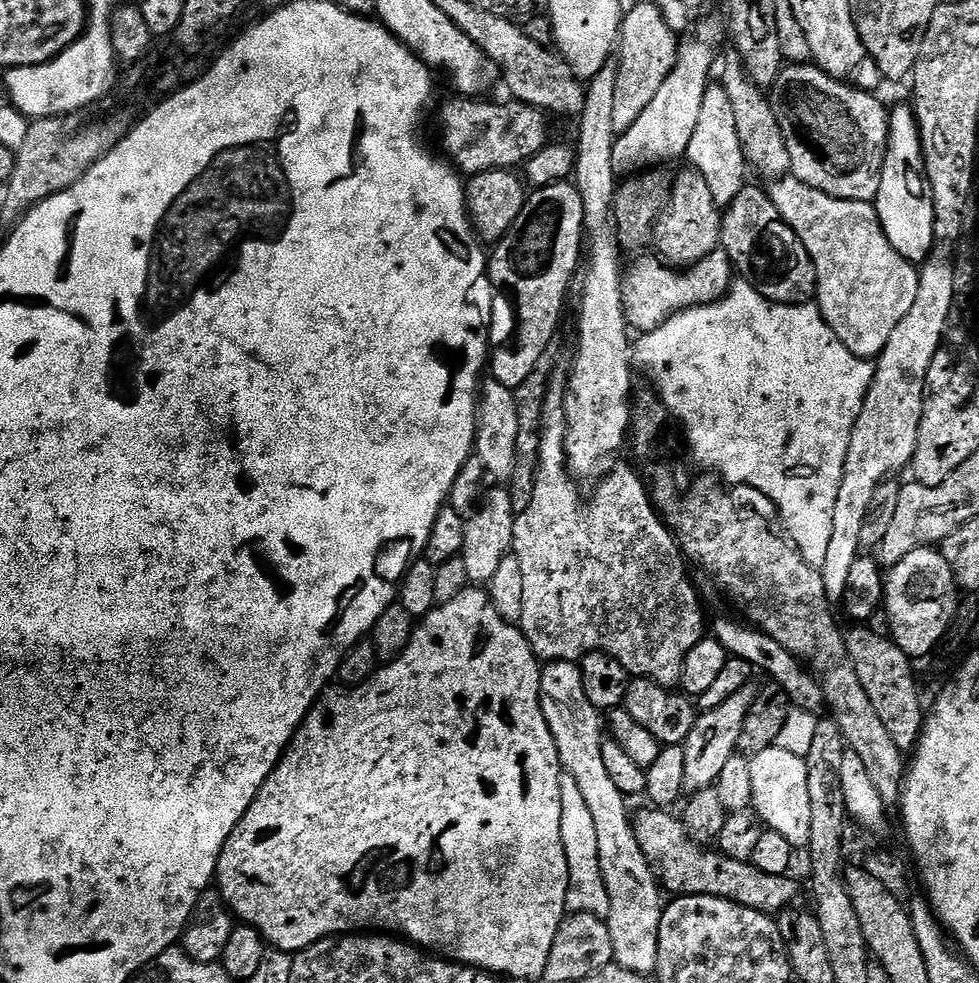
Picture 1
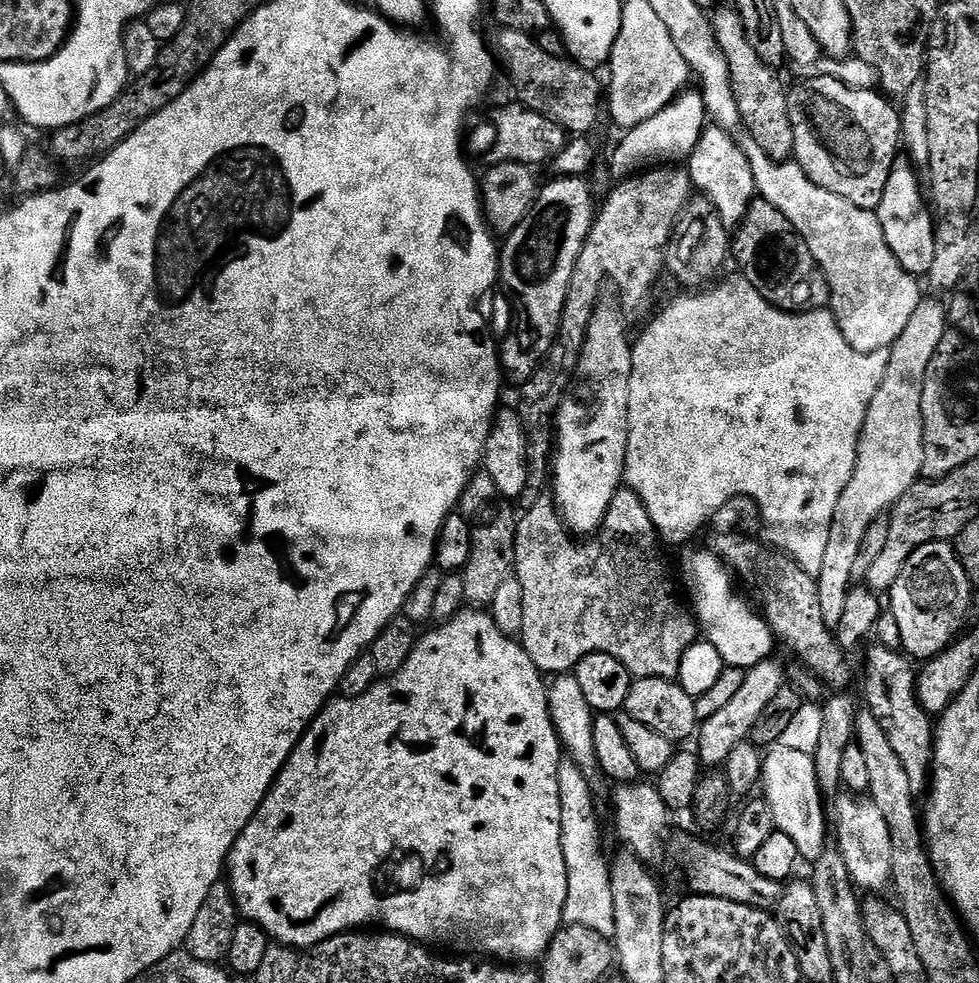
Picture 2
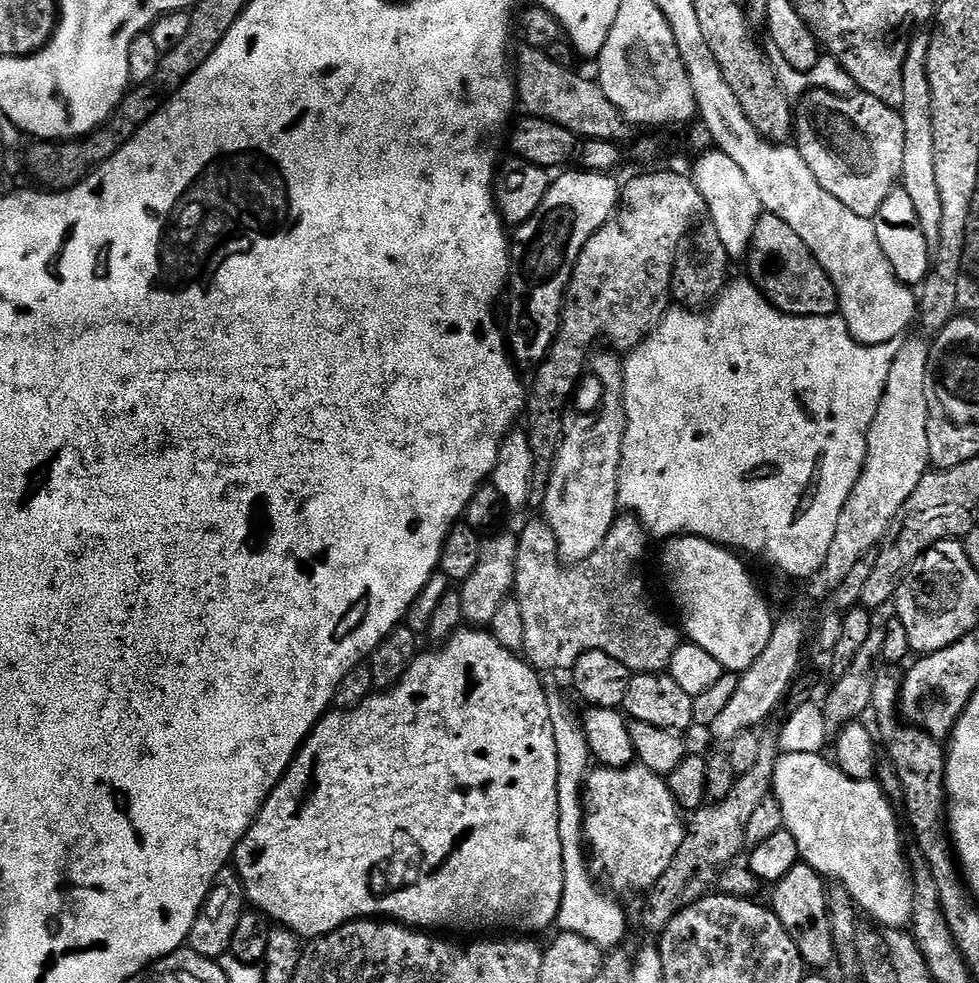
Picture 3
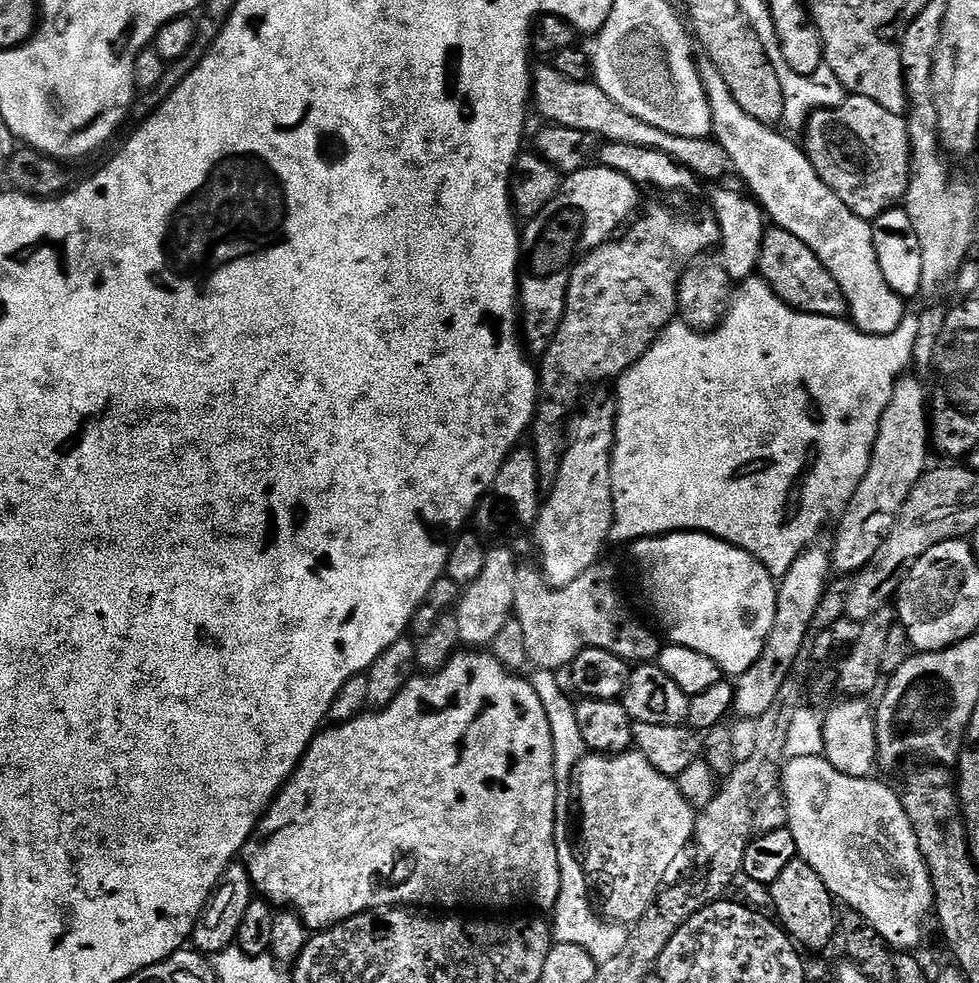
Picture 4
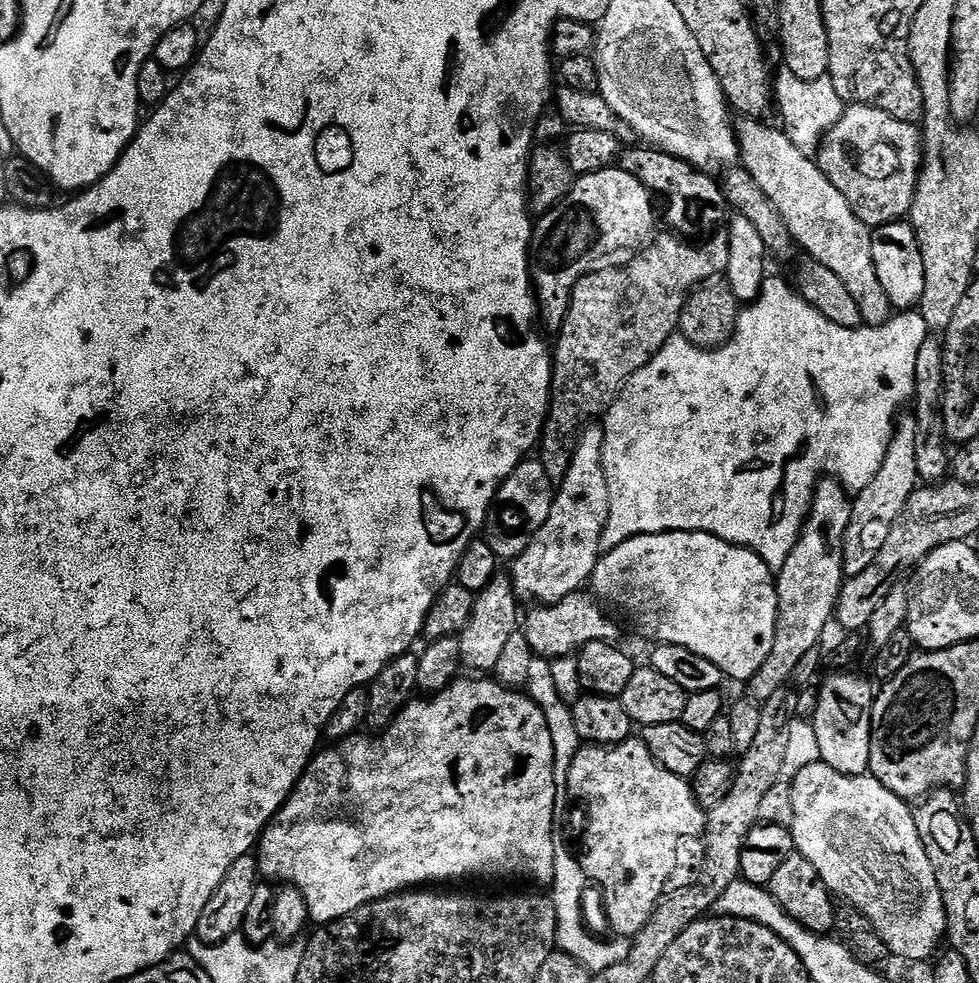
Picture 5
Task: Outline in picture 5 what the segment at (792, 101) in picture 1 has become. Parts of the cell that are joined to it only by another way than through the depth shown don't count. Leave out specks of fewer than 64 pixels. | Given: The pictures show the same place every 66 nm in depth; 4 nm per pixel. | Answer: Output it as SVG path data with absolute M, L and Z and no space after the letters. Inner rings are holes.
M869 104L845 107L842 118L824 136L818 153L826 178L847 198L859 220L872 230L903 221L911 213L923 159L921 129Z

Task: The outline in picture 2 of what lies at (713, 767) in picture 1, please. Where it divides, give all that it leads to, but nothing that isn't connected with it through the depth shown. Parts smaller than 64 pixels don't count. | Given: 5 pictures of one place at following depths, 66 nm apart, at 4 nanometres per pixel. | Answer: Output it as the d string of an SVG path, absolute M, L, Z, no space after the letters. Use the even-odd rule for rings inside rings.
M776 658L763 660L760 665L747 669L742 687L734 693L733 700L724 709L718 710L718 714L714 714L714 718L703 721L699 725L698 741L700 740L700 748L698 747L698 757L701 765L723 765L724 759L730 754L730 750L734 750L734 746L738 746L744 740L749 739L752 727L758 721L758 717L762 715L762 710L765 710L766 704L786 683L784 668L776 660Z

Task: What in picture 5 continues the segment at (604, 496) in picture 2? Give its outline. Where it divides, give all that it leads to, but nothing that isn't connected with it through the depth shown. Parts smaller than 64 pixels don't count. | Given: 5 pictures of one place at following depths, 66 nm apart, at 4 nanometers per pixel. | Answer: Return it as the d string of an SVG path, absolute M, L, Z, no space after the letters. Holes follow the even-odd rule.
M589 426L584 429L579 444L576 445L576 453L570 462L570 470L566 470L564 479L559 481L558 491L554 498L554 506L550 510L550 518L546 518L546 522L540 528L535 529L534 535L531 537L527 550L519 556L517 560L511 561L510 575L512 584L516 587L517 597L521 601L536 600L537 605L543 606L546 604L557 604L562 598L566 598L570 594L581 591L591 581L592 572L596 569L596 563L602 555L602 545L604 543L604 527L608 521L608 511L610 510L610 490L608 489L608 479L604 473L604 430L600 426Z

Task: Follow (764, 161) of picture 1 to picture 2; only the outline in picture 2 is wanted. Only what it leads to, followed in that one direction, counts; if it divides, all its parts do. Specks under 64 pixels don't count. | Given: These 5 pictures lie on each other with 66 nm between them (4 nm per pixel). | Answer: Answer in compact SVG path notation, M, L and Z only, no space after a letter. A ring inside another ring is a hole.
M735 7L720 8L716 13L713 11L710 21L714 38L726 58L732 97L738 106L738 114L744 124L745 132L748 132L754 142L758 142L758 146L772 160L787 161L794 150L794 132L790 126L785 85L780 85L779 78L772 73L775 72L773 65L758 58L754 46L750 46L746 30Z

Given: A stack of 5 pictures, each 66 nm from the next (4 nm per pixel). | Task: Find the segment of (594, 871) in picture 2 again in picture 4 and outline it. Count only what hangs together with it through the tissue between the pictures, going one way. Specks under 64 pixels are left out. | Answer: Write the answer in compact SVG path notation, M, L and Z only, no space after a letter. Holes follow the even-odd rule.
M540 670L535 675L531 677L531 681L538 698L542 698L542 706L546 710L546 718L550 722L550 734L554 742L554 770L556 771L556 849L560 867L560 889L556 907L550 912L552 935L555 943L582 946L601 965L616 957L624 949L628 941L629 929L623 924L617 924L605 918L598 908L598 913L596 913L596 908L592 905L591 898L588 897L590 885L588 876L584 872L584 862L578 855L578 844L576 852L572 832L568 829L572 824L572 816L568 813L568 803L571 800L573 803L574 800L576 767L580 765L580 759L586 755L582 733L578 730L576 705L573 697L568 697L564 693L563 686L556 681L557 673L555 671Z

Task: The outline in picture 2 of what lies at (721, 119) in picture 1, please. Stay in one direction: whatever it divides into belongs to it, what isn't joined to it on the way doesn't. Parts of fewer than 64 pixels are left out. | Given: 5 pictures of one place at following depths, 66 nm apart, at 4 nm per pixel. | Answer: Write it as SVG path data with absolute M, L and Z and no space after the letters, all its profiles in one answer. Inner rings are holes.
M705 127L704 133L698 138L698 146L694 146L692 155L686 161L686 167L693 189L712 203L712 209L722 223L725 226L739 226L746 210L758 196L752 167L748 165L740 145L722 129Z

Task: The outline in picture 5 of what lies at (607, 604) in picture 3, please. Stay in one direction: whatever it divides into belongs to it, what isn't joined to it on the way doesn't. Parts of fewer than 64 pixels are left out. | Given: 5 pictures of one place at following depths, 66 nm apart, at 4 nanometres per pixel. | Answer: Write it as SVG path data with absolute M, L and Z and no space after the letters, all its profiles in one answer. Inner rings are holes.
M581 590L559 600L557 604L546 604L533 607L533 612L527 613L522 624L525 638L530 642L537 657L549 662L560 659L561 656L572 656L579 653L595 640L615 641L616 624L603 612L601 601L595 595Z

